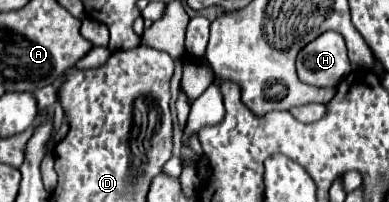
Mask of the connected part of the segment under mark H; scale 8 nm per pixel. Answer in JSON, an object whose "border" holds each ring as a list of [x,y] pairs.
{"border":[[[336,31],[322,33],[310,41],[296,57],[300,81],[314,87],[334,87],[350,73],[344,37]]]}

